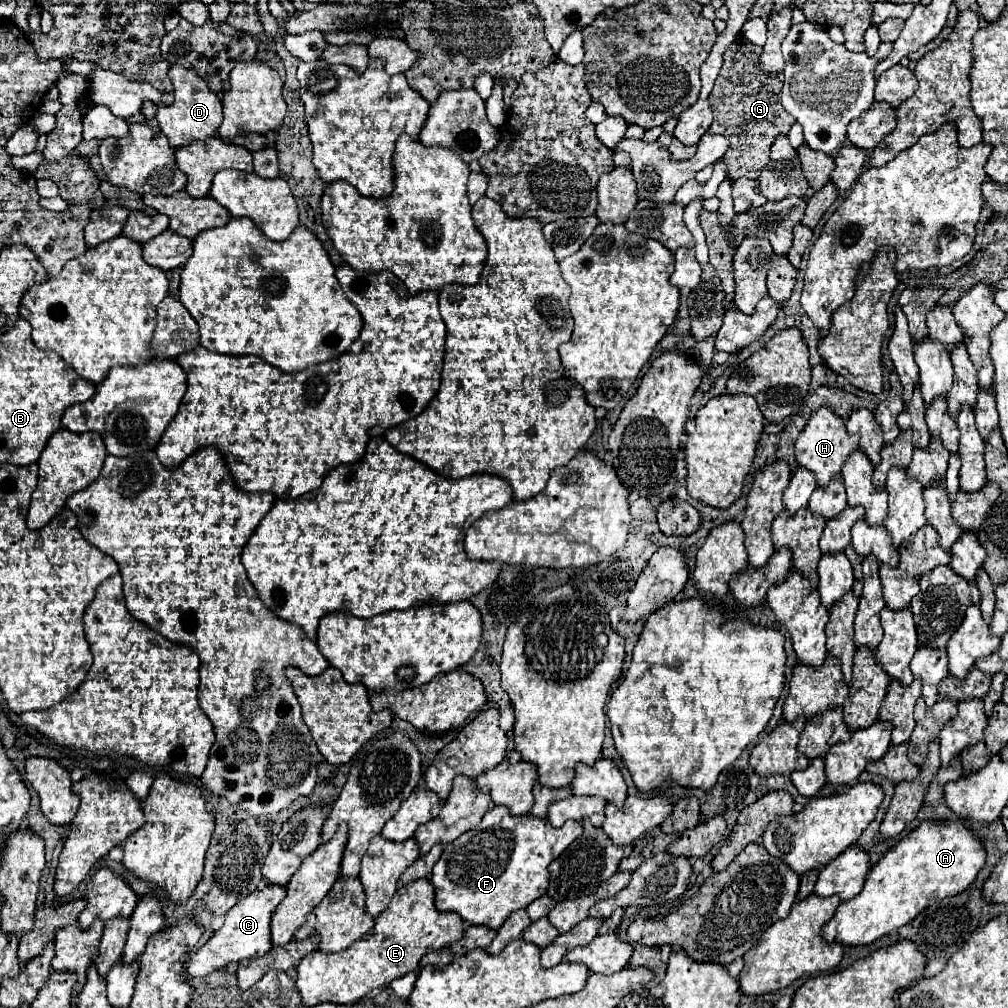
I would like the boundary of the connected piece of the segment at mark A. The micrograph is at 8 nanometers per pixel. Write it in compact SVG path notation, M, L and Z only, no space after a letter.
M921 822L871 868L863 890L839 904L821 936L825 942L841 942L843 946L867 946L905 926L931 904L963 892L983 864L985 850L963 822Z

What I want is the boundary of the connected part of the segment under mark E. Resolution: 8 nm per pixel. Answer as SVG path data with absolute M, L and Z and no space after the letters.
M427 878L401 886L391 898L387 910L375 918L375 926L365 938L355 940L349 948L335 954L315 950L305 956L297 966L295 982L301 994L301 1004L355 1004L357 1000L365 998L369 990L383 988L391 980L415 970L421 956L425 956L429 950L439 950L457 942L465 932L463 920L453 912L439 912L433 904L433 892L433 884Z

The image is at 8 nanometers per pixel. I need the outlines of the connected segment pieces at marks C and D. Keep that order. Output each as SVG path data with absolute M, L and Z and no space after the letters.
M265 886L261 890L255 890L241 902L237 902L237 906L233 906L225 914L223 926L191 956L191 960L187 964L187 974L189 976L207 976L215 970L225 968L231 962L241 962L245 958L267 954L271 950L271 932L269 932L271 914L283 898L285 898L283 886Z
M171 66L169 78L175 86L175 90L173 90L175 100L171 106L159 106L159 112L157 112L159 128L169 138L169 144L177 150L195 140L205 142L205 140L213 138L223 122L223 106L221 106L219 96L209 90L209 86L203 78L199 78L191 70L185 70L183 66Z

